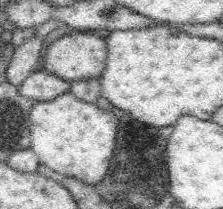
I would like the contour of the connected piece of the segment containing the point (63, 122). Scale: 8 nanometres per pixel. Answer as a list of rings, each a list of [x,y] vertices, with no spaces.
[[[64,92],[53,100],[33,102],[29,113],[31,148],[38,156],[38,163],[50,167],[62,177],[78,178],[82,182],[86,182],[88,186],[95,186],[100,183],[100,180],[109,172],[109,163],[113,156],[118,128],[118,118],[112,112],[106,112],[96,104],[78,99],[71,92]]]

